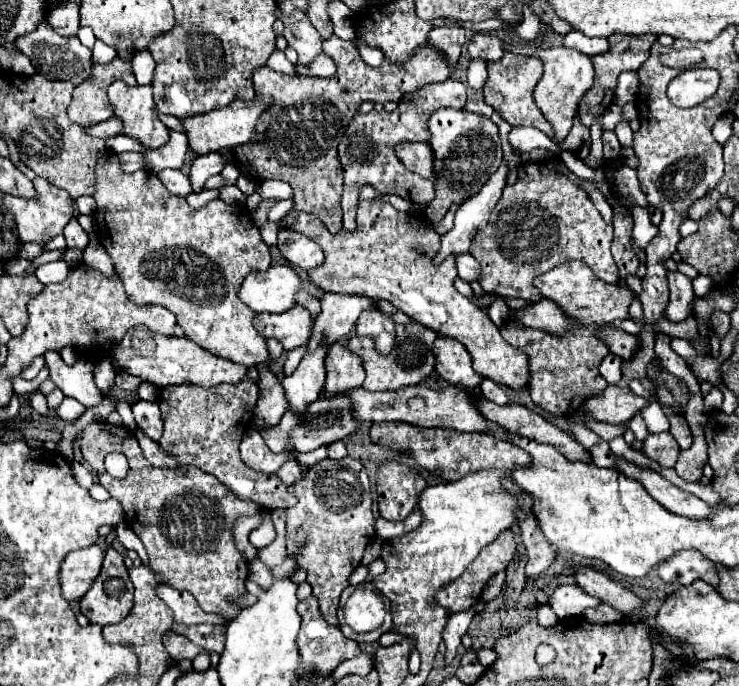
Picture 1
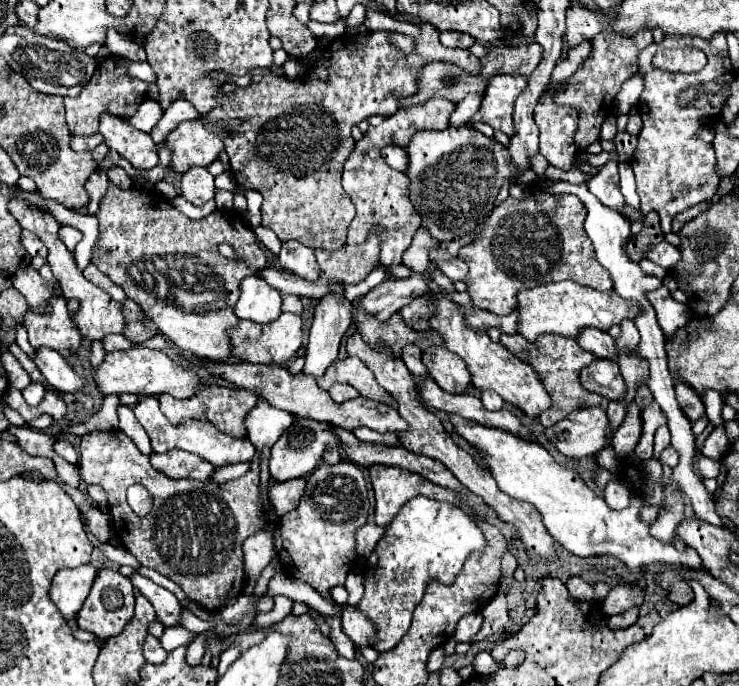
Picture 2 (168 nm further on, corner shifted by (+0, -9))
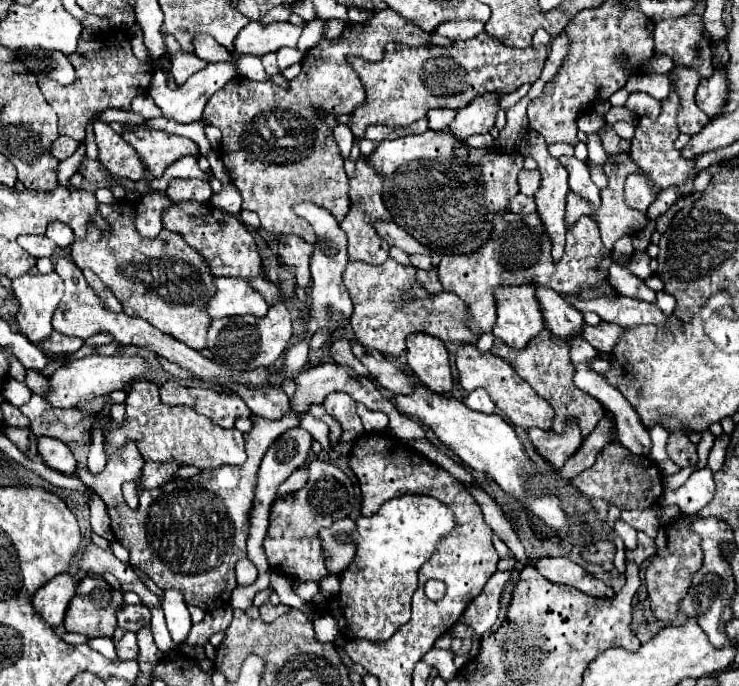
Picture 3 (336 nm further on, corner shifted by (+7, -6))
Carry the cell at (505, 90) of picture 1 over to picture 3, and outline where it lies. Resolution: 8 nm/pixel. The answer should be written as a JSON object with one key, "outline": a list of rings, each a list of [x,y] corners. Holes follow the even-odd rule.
{"outline":[[[490,92],[490,94],[478,96],[476,100],[472,100],[468,106],[464,106],[456,114],[450,132],[460,140],[466,140],[470,134],[490,132],[494,128],[496,112],[500,110],[502,96],[504,94],[500,92]]]}

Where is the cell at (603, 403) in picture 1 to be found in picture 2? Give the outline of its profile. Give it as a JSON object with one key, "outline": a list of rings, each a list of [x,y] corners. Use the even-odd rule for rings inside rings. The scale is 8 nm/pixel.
{"outline":[[[585,407],[545,429],[545,437],[549,437],[565,457],[583,459],[595,455],[603,447],[607,427],[607,415],[603,409]]]}

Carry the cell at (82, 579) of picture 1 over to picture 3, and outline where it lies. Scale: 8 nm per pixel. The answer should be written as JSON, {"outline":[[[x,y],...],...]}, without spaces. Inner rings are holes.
{"outline":[[[62,572],[60,576],[54,576],[52,580],[48,580],[48,584],[38,588],[32,604],[36,612],[42,614],[48,626],[54,628],[64,622],[66,608],[72,596],[76,596],[76,588],[78,588],[78,580],[70,572]]]}

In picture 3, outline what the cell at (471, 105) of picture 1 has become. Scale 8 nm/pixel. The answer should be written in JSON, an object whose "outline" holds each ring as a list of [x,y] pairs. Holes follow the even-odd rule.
{"outline":[[[490,133],[485,134],[475,134],[470,136],[466,143],[469,146],[476,147],[476,148],[493,148],[494,146],[494,138]]]}

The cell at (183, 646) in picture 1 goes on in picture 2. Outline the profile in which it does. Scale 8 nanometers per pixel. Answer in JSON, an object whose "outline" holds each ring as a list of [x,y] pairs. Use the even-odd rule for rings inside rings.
{"outline":[[[147,635],[143,641],[143,657],[147,659],[147,663],[163,663],[163,659],[167,659],[167,651],[161,647],[159,639]]]}

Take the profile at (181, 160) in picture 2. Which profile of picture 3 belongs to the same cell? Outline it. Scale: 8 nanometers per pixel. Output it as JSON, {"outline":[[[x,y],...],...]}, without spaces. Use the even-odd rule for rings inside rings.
{"outline":[[[136,126],[128,134],[122,134],[140,154],[142,162],[146,164],[148,172],[154,178],[160,178],[164,170],[184,156],[196,156],[198,144],[190,138],[168,134],[162,130]]]}

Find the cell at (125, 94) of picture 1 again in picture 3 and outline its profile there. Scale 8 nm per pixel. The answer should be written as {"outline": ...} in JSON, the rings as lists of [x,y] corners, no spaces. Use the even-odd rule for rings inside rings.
{"outline":[[[94,122],[96,144],[100,148],[100,162],[118,178],[118,180],[140,180],[146,174],[144,162],[136,156],[136,150],[116,134],[110,124]]]}

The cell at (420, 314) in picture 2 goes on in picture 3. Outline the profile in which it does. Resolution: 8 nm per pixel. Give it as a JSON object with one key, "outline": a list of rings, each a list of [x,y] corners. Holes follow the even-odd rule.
{"outline":[[[436,268],[432,270],[418,270],[416,272],[416,278],[418,278],[418,284],[428,292],[428,294],[438,294],[442,292],[442,284],[438,280],[438,274],[436,274]]]}

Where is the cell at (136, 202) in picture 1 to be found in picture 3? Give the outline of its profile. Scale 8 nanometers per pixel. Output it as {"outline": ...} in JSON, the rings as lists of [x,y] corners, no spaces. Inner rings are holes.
{"outline":[[[130,202],[98,204],[98,210],[108,222],[110,234],[90,224],[86,238],[72,244],[72,260],[82,270],[90,268],[116,294],[128,316],[144,318],[186,346],[204,350],[208,324],[212,322],[206,312],[206,302],[216,294],[216,278],[208,272],[204,256],[188,248],[176,232],[166,232],[166,228],[156,238],[142,238],[136,230],[136,206]]]}

